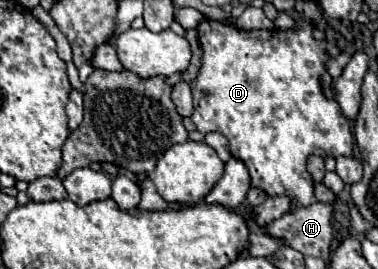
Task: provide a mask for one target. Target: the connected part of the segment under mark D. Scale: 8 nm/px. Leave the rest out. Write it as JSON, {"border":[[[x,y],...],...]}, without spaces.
{"border":[[[204,19],[198,25],[198,39],[200,39],[200,45],[202,45],[202,51],[204,51],[204,55],[202,55],[202,69],[198,73],[198,79],[190,83],[190,87],[196,93],[196,97],[200,93],[200,103],[196,99],[196,109],[192,113],[192,121],[198,127],[198,131],[200,133],[216,131],[216,133],[222,133],[224,137],[228,137],[230,153],[246,163],[246,167],[250,171],[250,177],[252,177],[252,187],[264,189],[266,195],[290,195],[294,199],[292,209],[296,209],[300,205],[312,205],[316,201],[316,197],[314,197],[312,183],[310,183],[310,173],[306,171],[308,155],[320,155],[320,157],[326,157],[326,155],[332,155],[332,157],[346,155],[346,157],[352,157],[352,153],[354,153],[354,135],[350,131],[350,121],[340,113],[340,105],[336,101],[328,101],[324,97],[322,87],[320,87],[320,77],[326,71],[326,57],[324,57],[324,53],[328,51],[334,57],[334,55],[340,53],[340,49],[334,43],[316,41],[312,37],[312,23],[308,23],[308,21],[300,21],[300,29],[296,29],[296,31],[280,31],[280,29],[278,31],[264,31],[264,29],[260,29],[260,31],[244,31],[244,29],[236,29],[236,27],[224,25],[220,21]]]}

